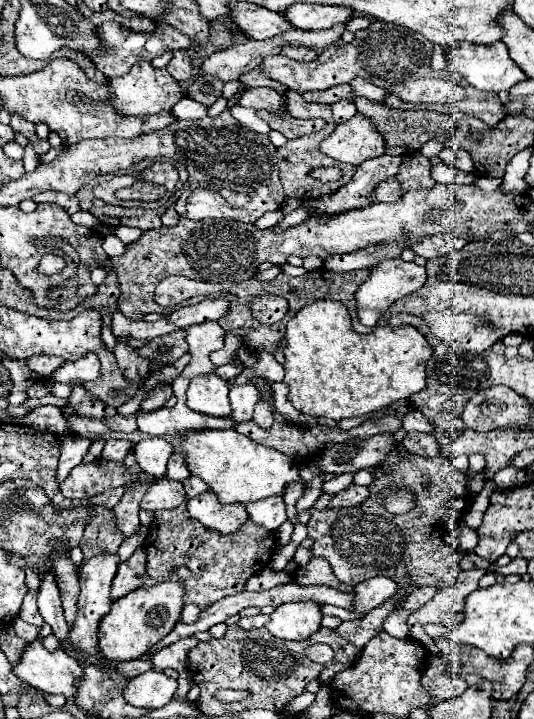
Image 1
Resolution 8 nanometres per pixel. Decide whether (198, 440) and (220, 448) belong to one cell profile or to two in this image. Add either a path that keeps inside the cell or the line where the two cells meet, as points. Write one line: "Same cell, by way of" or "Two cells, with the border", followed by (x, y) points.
Same cell, by way of (209, 440)

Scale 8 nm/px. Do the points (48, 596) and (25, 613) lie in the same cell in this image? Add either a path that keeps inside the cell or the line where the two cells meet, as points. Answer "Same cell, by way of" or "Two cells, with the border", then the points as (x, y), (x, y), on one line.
Two cells, with the border (38, 592), (37, 607), (40, 616), (42, 616), (45, 623)

